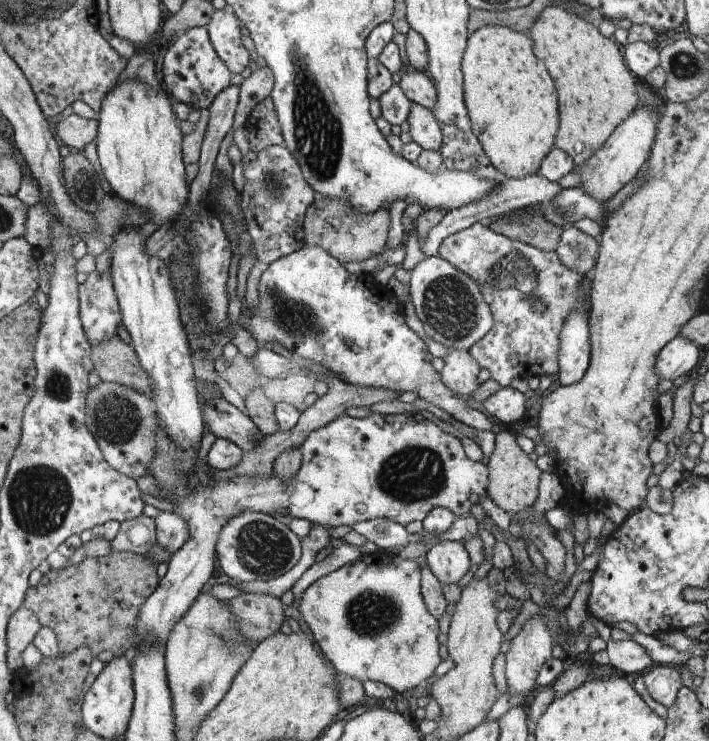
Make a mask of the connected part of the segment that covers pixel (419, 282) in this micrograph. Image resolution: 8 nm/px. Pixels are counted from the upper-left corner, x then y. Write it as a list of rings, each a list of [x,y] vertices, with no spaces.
[[[436,256],[422,260],[412,269],[409,296],[426,336],[448,349],[469,350],[494,326],[493,312],[486,304],[481,286],[473,277],[457,269],[445,258]]]

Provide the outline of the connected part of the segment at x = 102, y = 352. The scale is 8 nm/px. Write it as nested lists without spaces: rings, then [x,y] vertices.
[[[118,334],[94,347],[93,360],[94,370],[102,381],[126,385],[126,388],[135,388],[137,392],[152,396],[152,378],[134,352],[133,345],[126,344]]]

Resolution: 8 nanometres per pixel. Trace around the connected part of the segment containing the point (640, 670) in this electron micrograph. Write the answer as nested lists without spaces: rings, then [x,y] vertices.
[[[634,639],[624,641],[607,641],[606,651],[609,665],[614,673],[636,677],[644,674],[652,666],[650,654]]]

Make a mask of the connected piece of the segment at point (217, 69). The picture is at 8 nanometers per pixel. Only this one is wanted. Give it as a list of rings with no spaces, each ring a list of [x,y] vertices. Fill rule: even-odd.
[[[193,27],[177,34],[162,60],[162,78],[168,92],[192,109],[210,108],[213,100],[230,86],[230,69],[213,47],[207,27]]]

